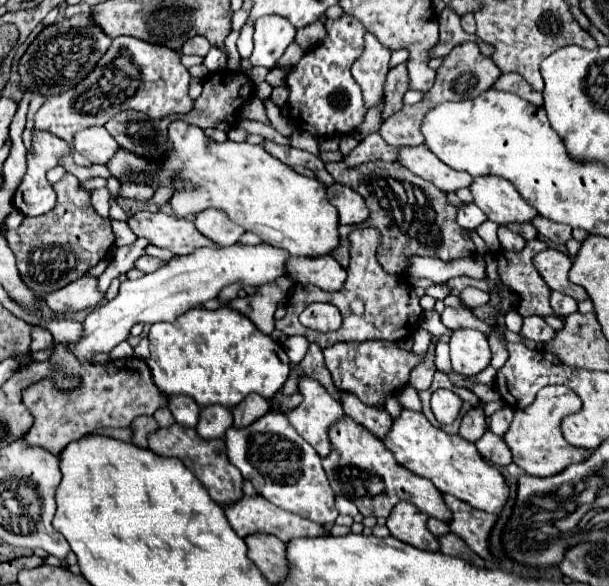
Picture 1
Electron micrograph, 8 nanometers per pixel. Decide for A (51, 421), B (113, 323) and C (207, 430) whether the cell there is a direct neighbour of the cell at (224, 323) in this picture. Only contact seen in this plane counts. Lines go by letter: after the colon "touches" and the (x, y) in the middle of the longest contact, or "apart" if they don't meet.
A: touches (153, 381)
B: touches (175, 317)
C: touches (216, 404)

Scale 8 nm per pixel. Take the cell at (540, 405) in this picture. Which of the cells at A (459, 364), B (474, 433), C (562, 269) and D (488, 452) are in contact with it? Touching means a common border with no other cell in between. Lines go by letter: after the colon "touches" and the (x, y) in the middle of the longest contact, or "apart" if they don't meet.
A: apart
B: apart
C: apart
D: touches (508, 447)

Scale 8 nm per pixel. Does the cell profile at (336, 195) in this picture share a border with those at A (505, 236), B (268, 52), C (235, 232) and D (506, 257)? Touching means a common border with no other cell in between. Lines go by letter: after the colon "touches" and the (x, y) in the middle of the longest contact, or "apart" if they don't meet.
A: apart
B: apart
C: apart
D: apart

